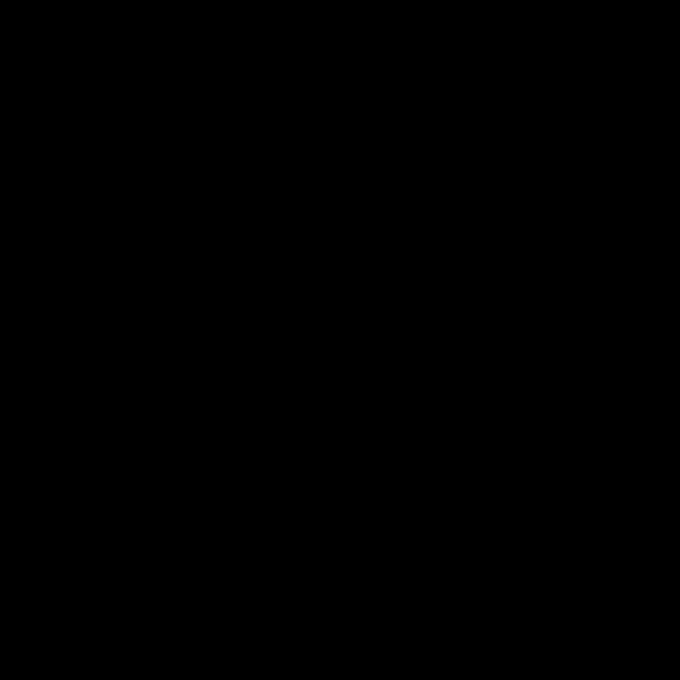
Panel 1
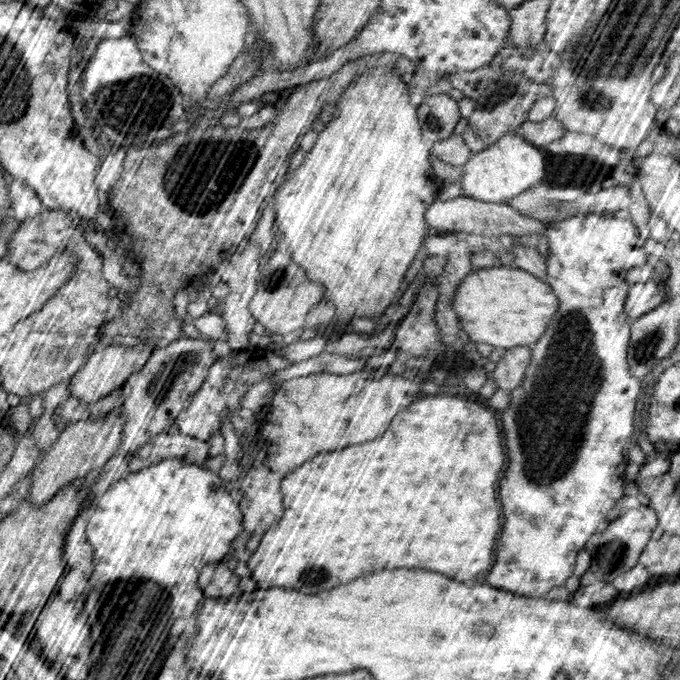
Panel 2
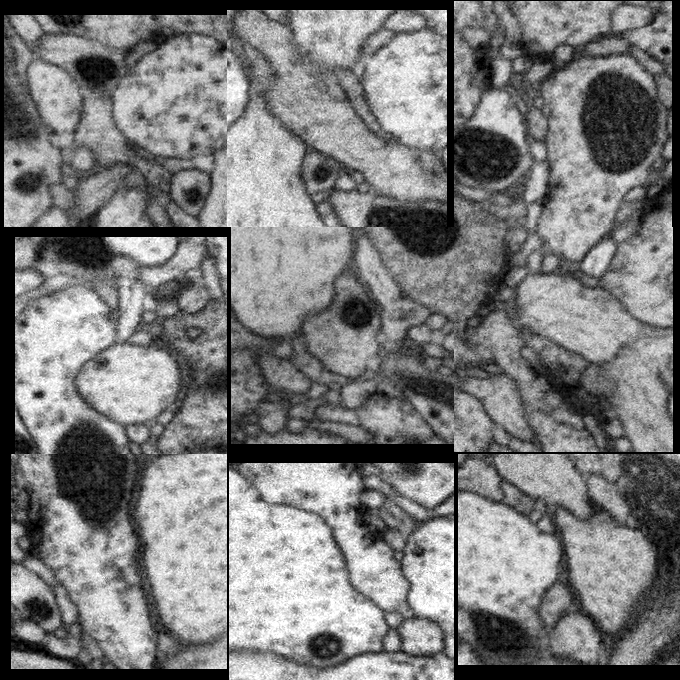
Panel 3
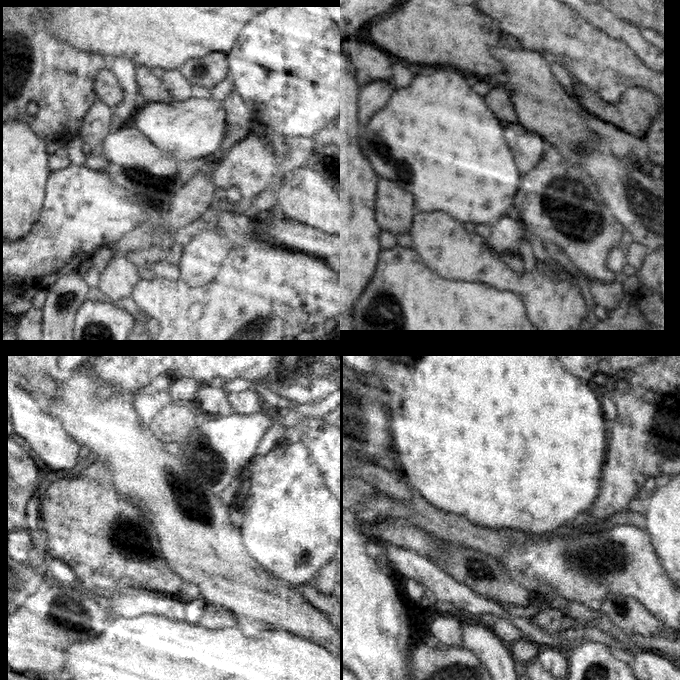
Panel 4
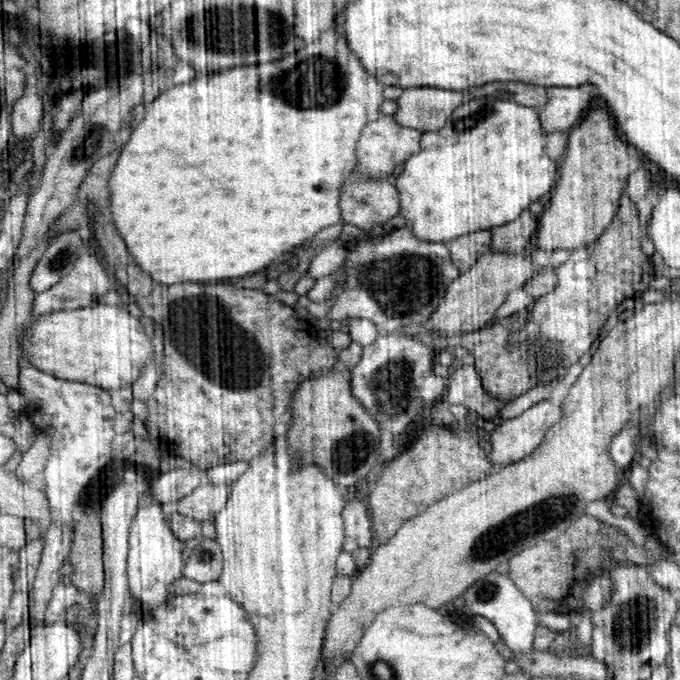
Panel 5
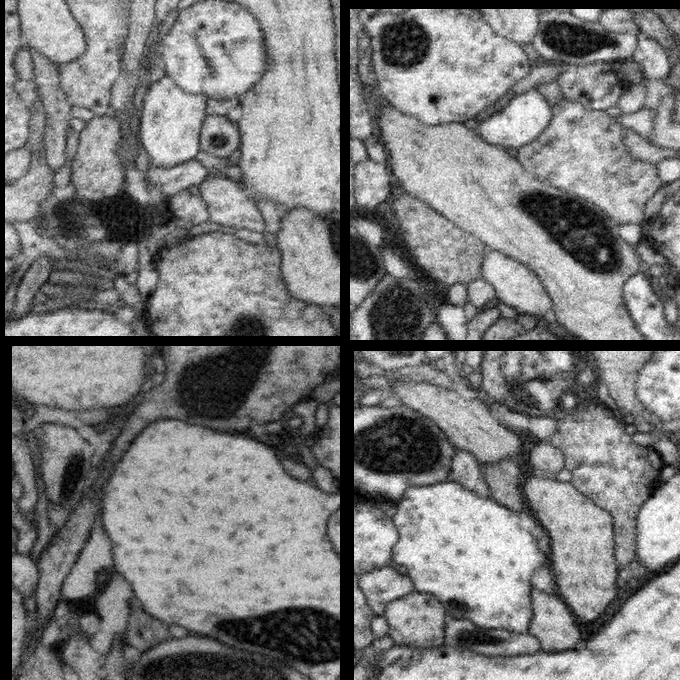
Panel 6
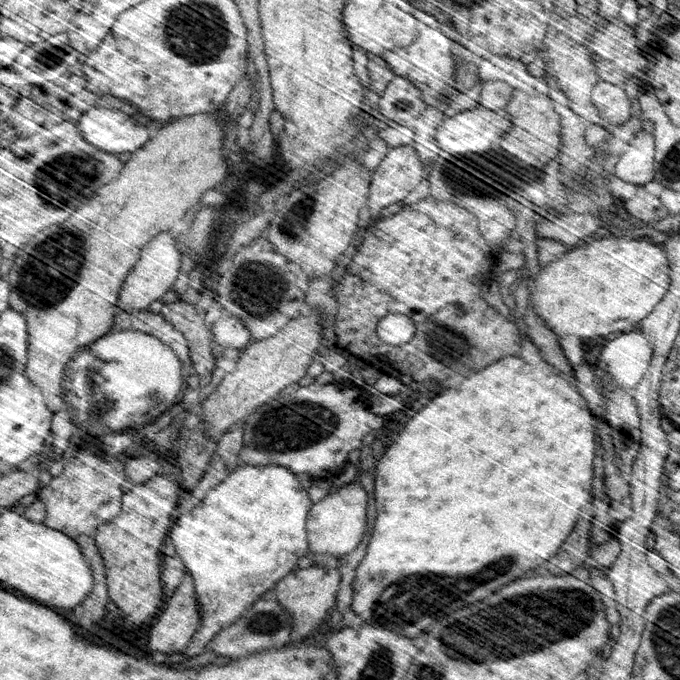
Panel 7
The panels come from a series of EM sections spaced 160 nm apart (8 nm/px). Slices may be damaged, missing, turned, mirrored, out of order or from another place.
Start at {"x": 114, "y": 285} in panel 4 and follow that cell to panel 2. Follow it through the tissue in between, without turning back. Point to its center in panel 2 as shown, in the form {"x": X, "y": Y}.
{"x": 617, "y": 199}

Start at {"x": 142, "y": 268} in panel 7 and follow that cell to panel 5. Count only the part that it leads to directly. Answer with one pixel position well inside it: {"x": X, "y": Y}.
{"x": 514, "y": 439}

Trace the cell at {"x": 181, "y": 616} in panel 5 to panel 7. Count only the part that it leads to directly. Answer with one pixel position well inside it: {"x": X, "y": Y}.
{"x": 377, "y": 19}

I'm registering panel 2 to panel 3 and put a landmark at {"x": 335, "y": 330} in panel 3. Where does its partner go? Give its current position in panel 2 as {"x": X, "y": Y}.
{"x": 304, "y": 281}

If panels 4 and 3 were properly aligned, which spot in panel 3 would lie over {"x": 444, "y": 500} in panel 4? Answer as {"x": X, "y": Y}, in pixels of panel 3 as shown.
{"x": 158, "y": 608}

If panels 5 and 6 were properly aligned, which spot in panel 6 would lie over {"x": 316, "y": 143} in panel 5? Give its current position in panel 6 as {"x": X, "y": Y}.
{"x": 314, "y": 574}

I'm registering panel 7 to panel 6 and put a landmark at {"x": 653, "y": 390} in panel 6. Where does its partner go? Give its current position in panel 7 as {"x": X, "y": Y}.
{"x": 22, "y": 422}

